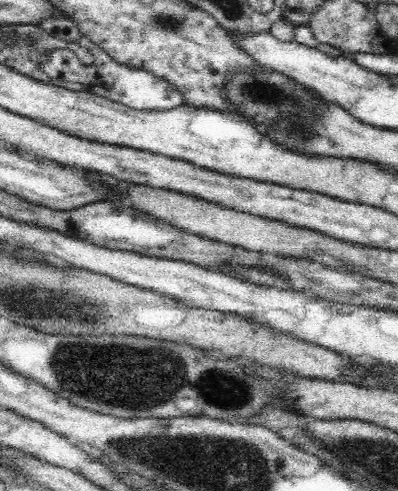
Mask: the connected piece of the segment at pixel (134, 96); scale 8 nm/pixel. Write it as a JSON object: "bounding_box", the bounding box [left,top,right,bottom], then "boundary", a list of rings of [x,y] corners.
{"bounding_box":[39,17,187,112],"boundary":[[[57,17],[45,19],[39,26],[50,35],[78,44],[94,54],[94,60],[91,64],[85,65],[81,64],[77,55],[69,49],[55,49],[40,66],[47,76],[79,83],[83,90],[91,91],[94,95],[111,99],[113,102],[118,102],[118,104],[123,104],[126,108],[138,112],[169,112],[169,110],[187,105],[183,93],[172,82],[169,82],[166,78],[155,76],[151,72],[133,70],[115,62],[94,42],[83,36],[78,29],[78,24],[71,19],[59,19]]]}

